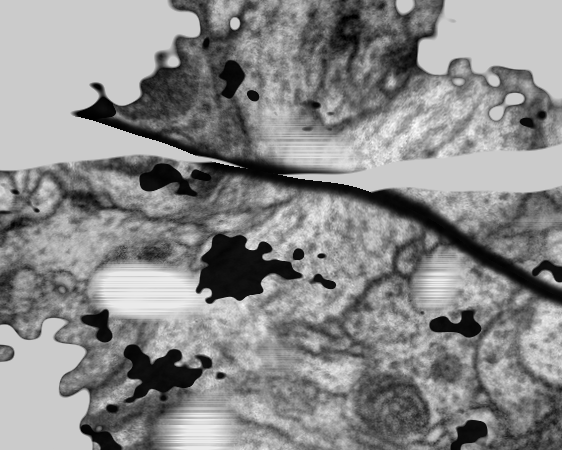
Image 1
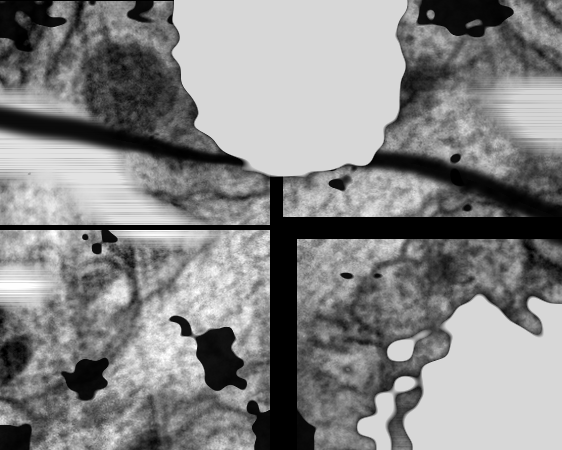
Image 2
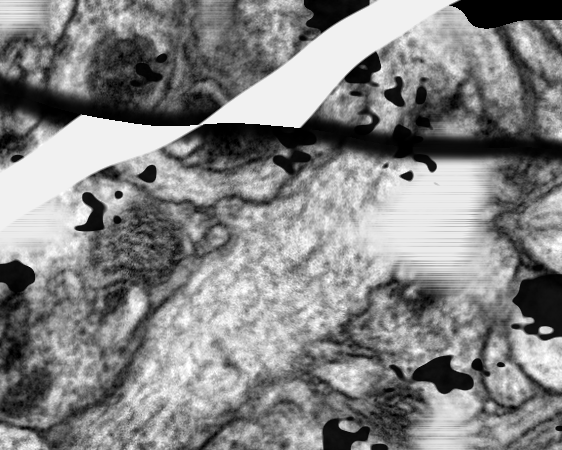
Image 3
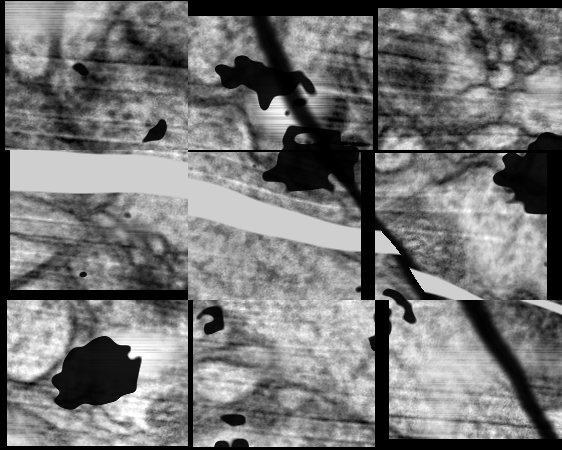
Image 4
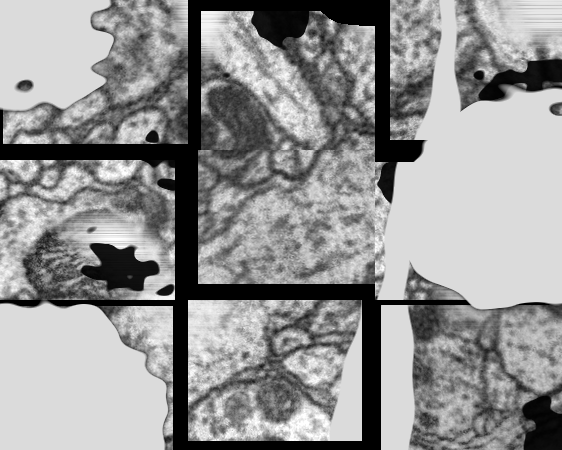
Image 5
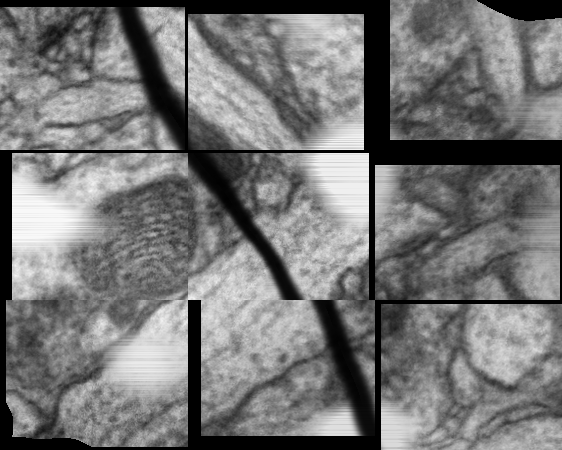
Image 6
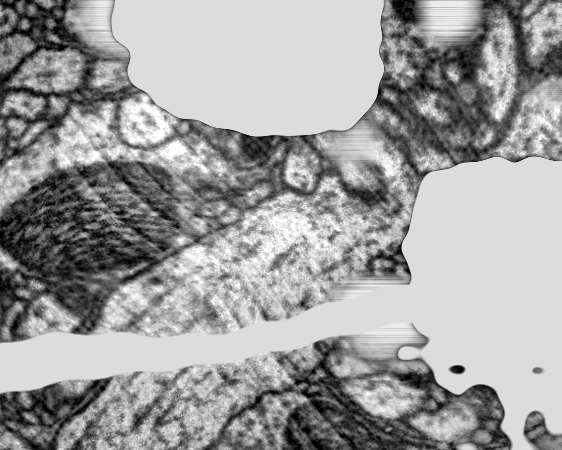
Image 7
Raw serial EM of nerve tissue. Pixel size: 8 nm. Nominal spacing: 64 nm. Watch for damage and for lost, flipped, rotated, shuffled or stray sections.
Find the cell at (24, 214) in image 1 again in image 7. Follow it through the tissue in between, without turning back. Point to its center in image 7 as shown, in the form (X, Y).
(15, 127)

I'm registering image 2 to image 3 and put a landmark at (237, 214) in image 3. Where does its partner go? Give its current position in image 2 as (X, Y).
(214, 207)

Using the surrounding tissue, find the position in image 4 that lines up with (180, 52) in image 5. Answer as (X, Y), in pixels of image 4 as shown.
(366, 76)

